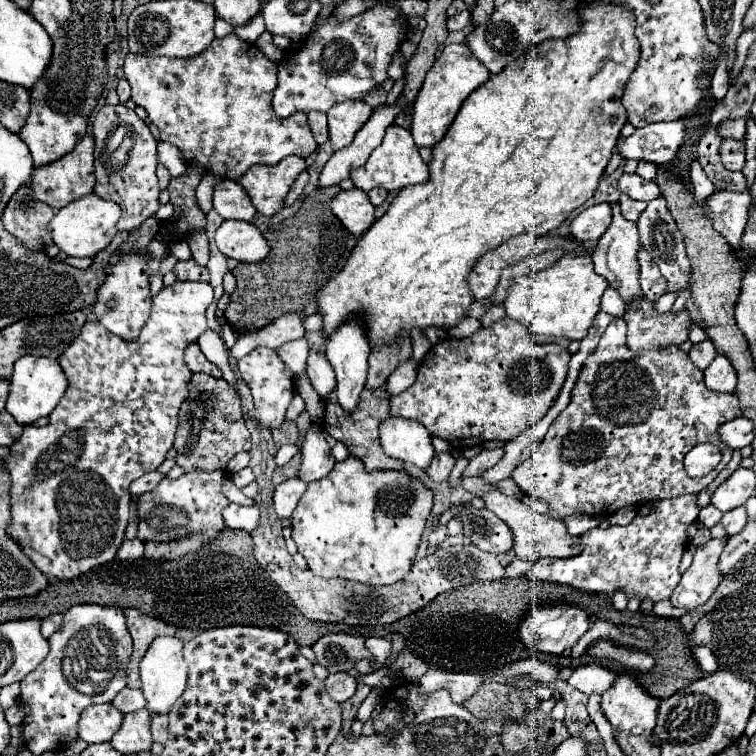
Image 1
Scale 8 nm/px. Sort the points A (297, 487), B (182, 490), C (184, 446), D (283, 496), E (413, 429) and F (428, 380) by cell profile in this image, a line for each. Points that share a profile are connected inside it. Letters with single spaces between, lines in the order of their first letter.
A D
B
C
E
F

